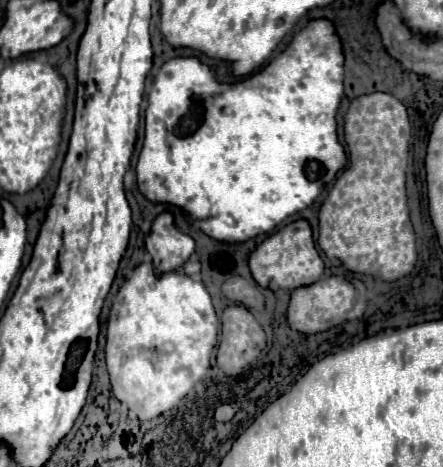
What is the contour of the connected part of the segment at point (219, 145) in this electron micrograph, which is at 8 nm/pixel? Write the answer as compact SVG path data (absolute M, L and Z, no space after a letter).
M314 19L310 21L300 33L294 35L290 47L282 51L274 61L270 61L268 67L262 71L234 81L230 85L220 83L216 79L216 69L208 67L202 63L198 57L174 57L166 61L150 89L148 95L148 113L146 113L146 137L144 137L144 147L138 157L135 168L138 189L154 203L170 203L182 209L186 220L195 228L202 229L206 235L214 237L216 241L226 241L226 243L240 243L246 239L252 239L256 235L264 235L276 229L286 217L310 207L316 197L322 193L322 189L336 177L336 173L346 165L346 153L344 147L338 141L336 133L336 113L344 95L342 87L344 79L344 53L342 53L342 41L336 33L336 27L328 19Z

